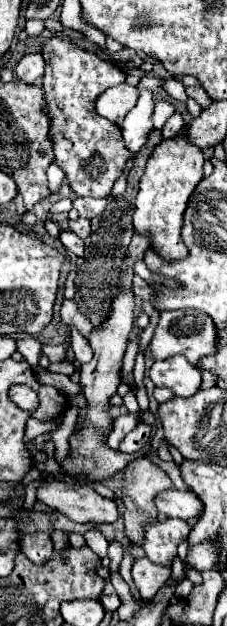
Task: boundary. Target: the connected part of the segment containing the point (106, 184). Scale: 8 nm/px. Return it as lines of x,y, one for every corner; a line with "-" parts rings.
57,35
45,41
41,53
47,61
43,89
49,101
49,113
53,113
51,125
55,163
65,171
71,189
79,197
107,197
133,153
127,149
121,129
97,115
95,99
105,89
123,83
125,73
117,65

